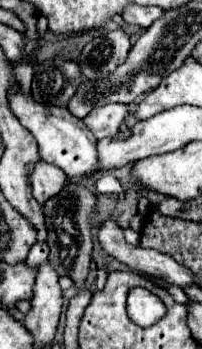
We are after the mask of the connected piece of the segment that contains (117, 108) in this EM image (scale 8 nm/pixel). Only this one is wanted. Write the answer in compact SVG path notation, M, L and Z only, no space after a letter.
M123 103L101 105L101 107L93 109L83 121L85 121L85 127L97 139L103 139L103 137L111 137L119 131L119 125L125 121L127 113L129 113L129 107Z

